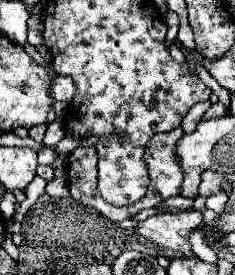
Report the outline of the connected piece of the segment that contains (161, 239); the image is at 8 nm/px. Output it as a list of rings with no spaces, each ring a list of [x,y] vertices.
[[[198,211],[158,213],[138,223],[134,231],[144,239],[156,243],[158,247],[166,247],[180,255],[190,255],[188,233],[198,229],[200,223],[202,223],[202,215]]]

